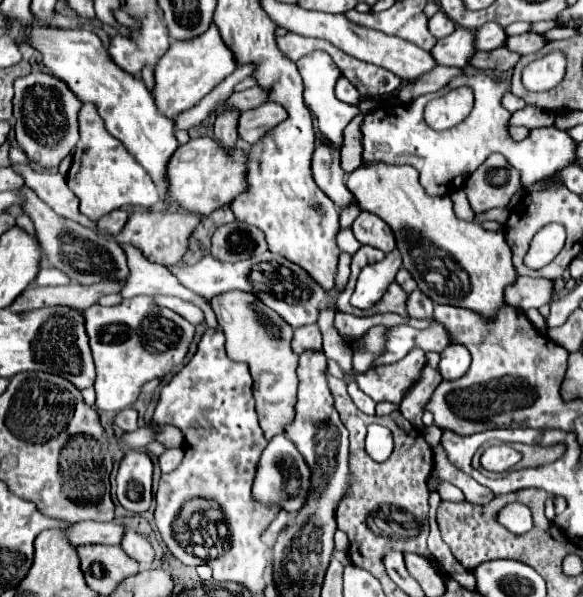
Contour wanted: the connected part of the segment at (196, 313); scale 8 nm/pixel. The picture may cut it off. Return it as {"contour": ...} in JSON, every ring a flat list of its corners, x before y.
{"contour":[[154,295,154,301,160,305,160,307,168,307,172,311,176,311,178,315,182,315,184,319,188,319,190,323,194,325,200,325,204,323,204,313,200,307,196,307,194,303,190,301,184,301,180,297,166,297,166,295]]}

